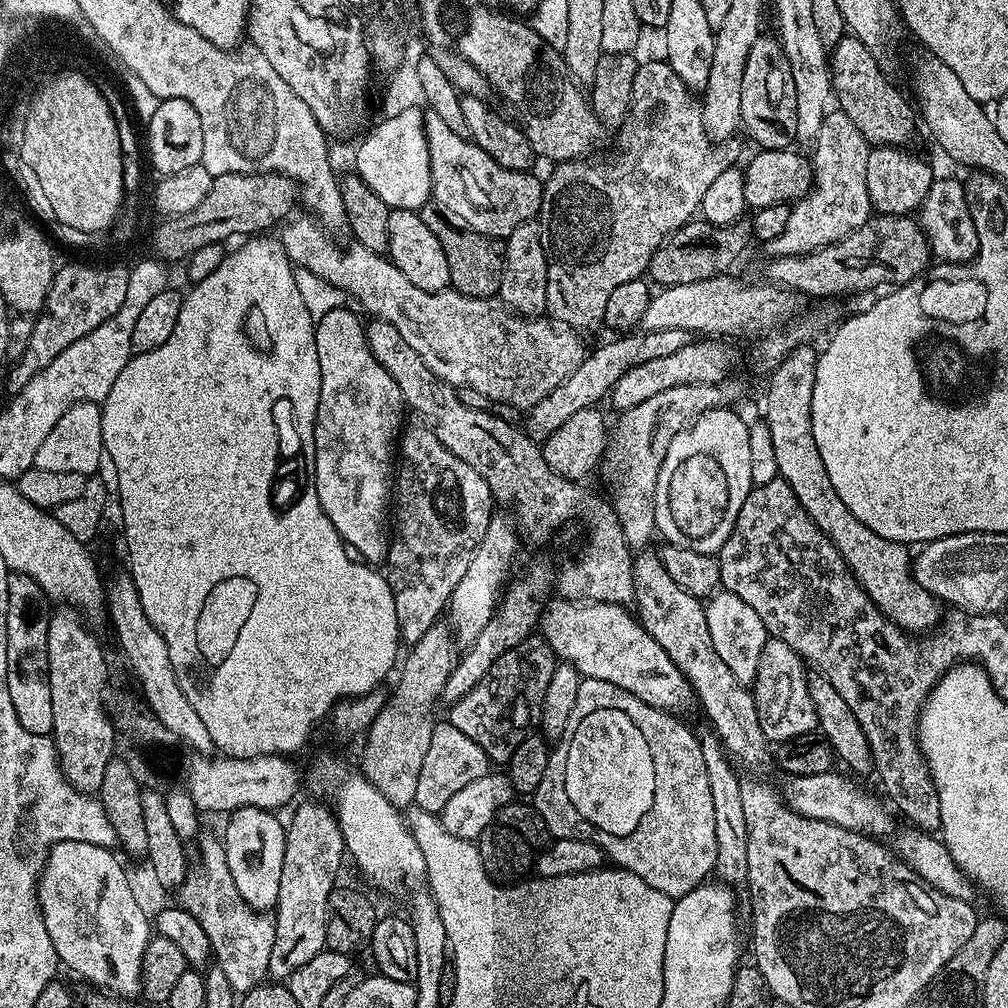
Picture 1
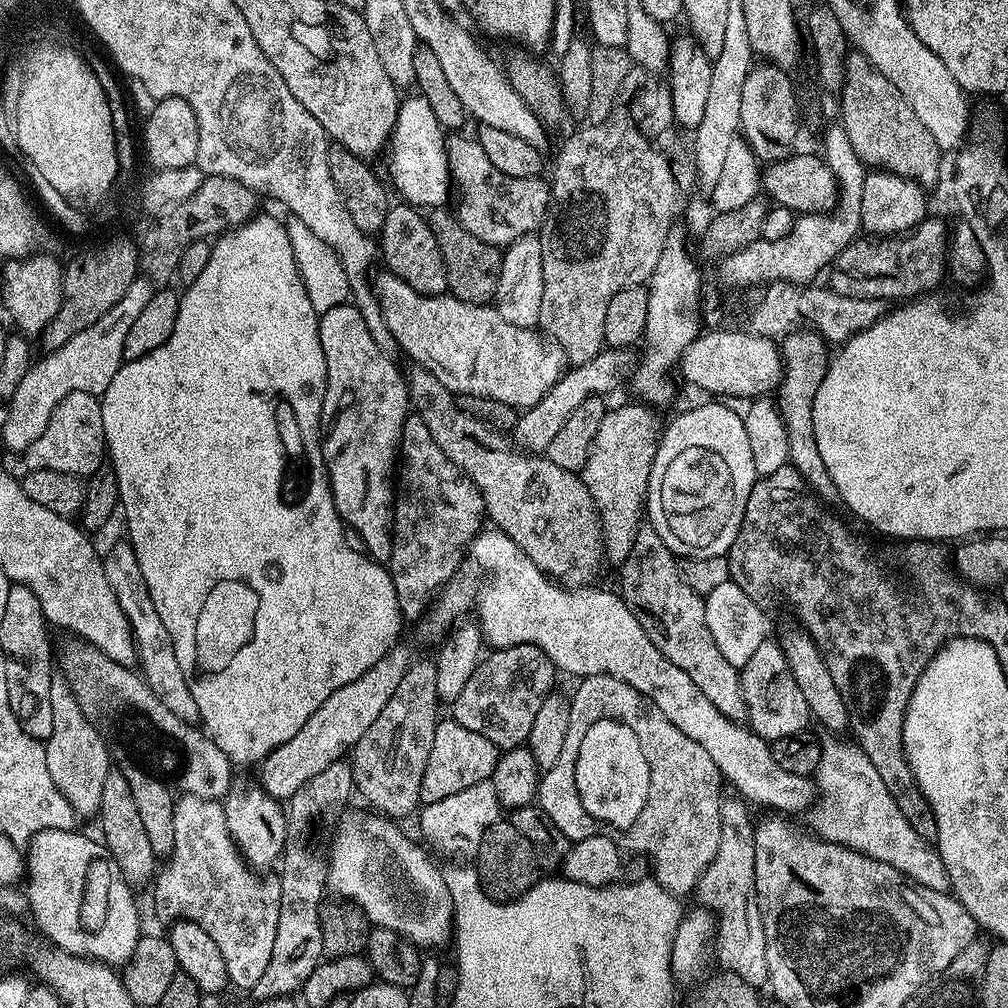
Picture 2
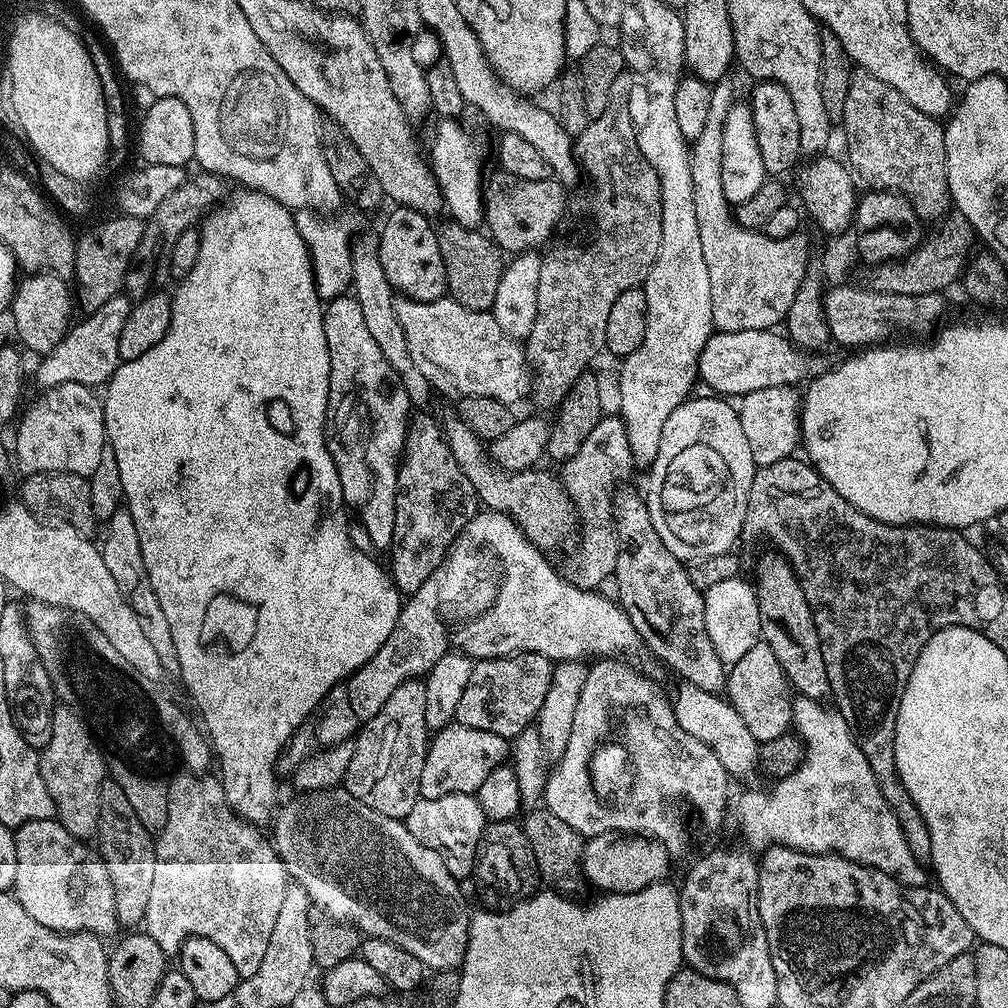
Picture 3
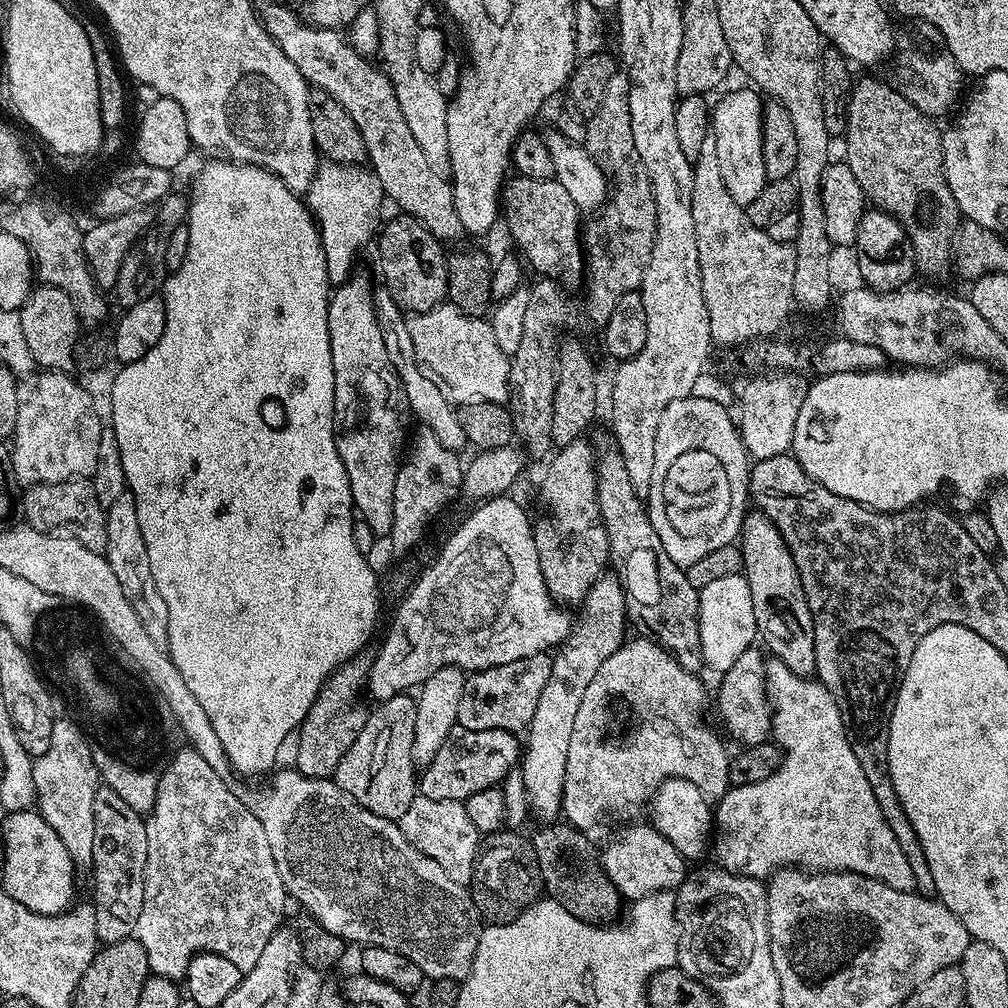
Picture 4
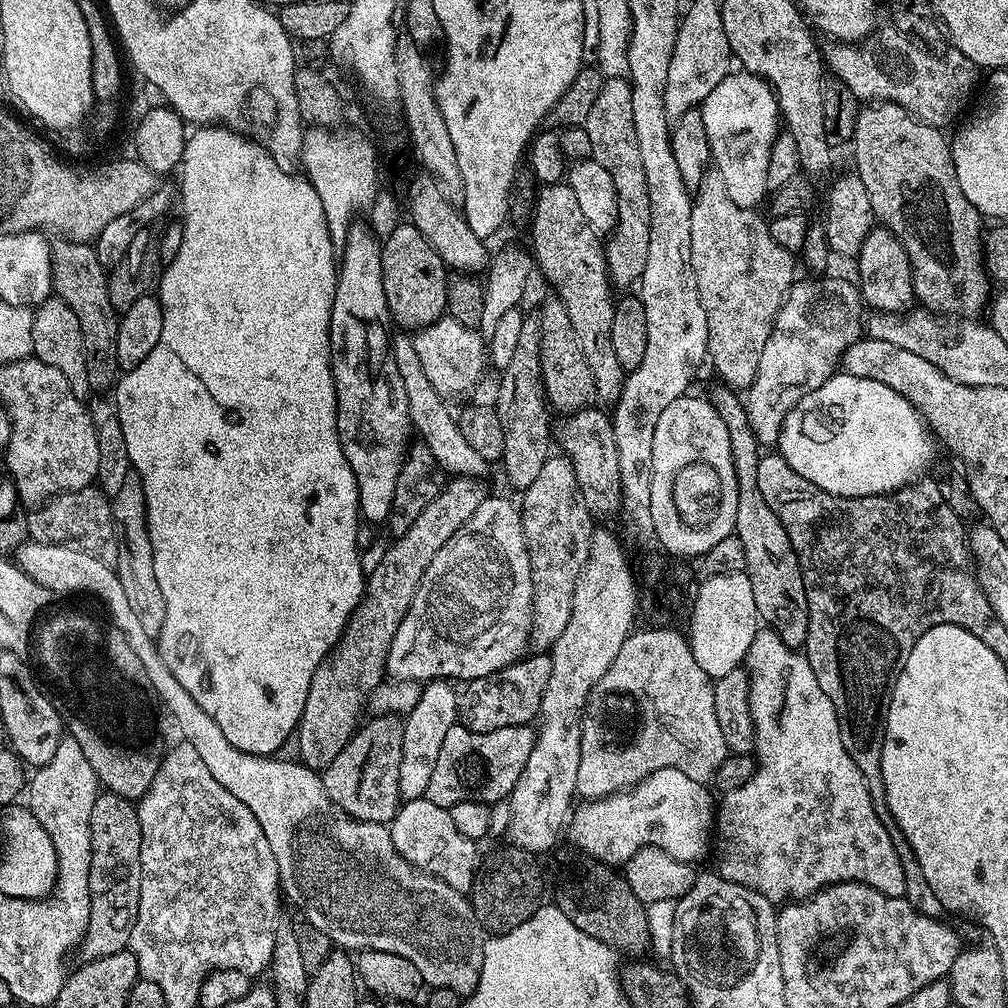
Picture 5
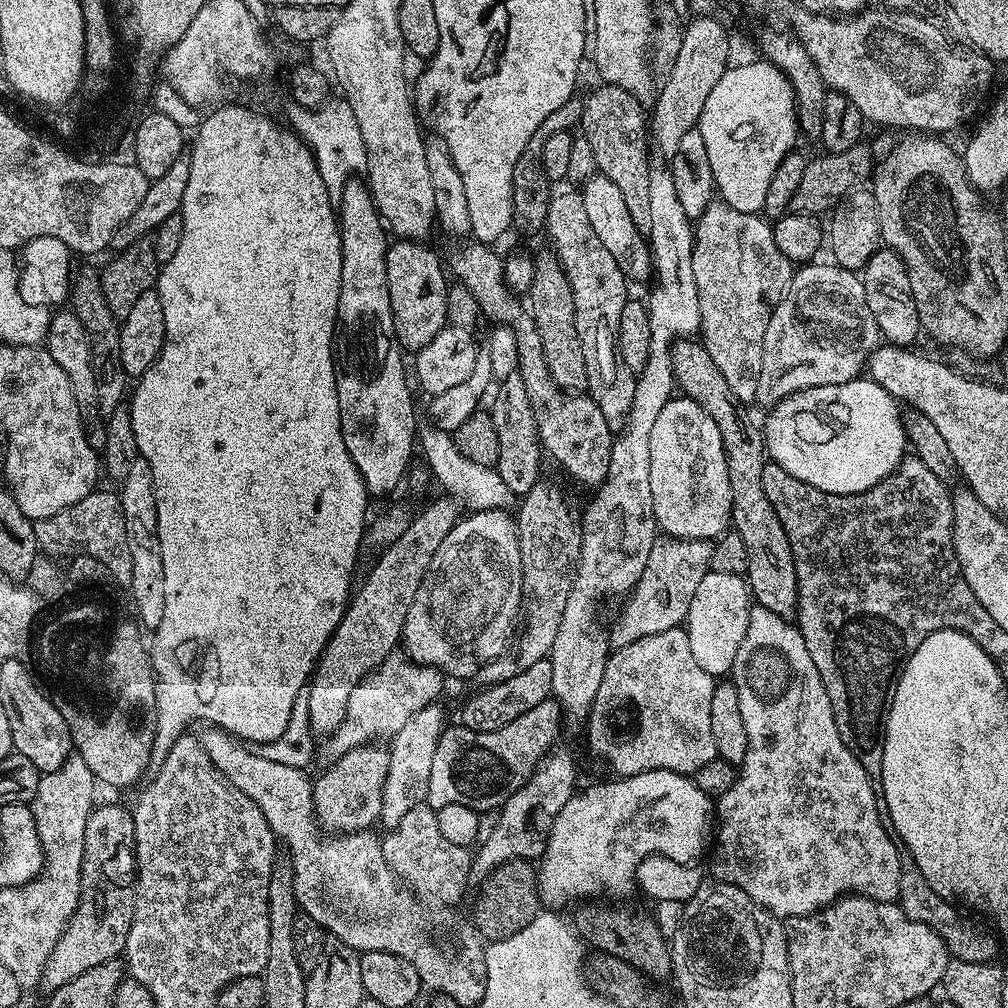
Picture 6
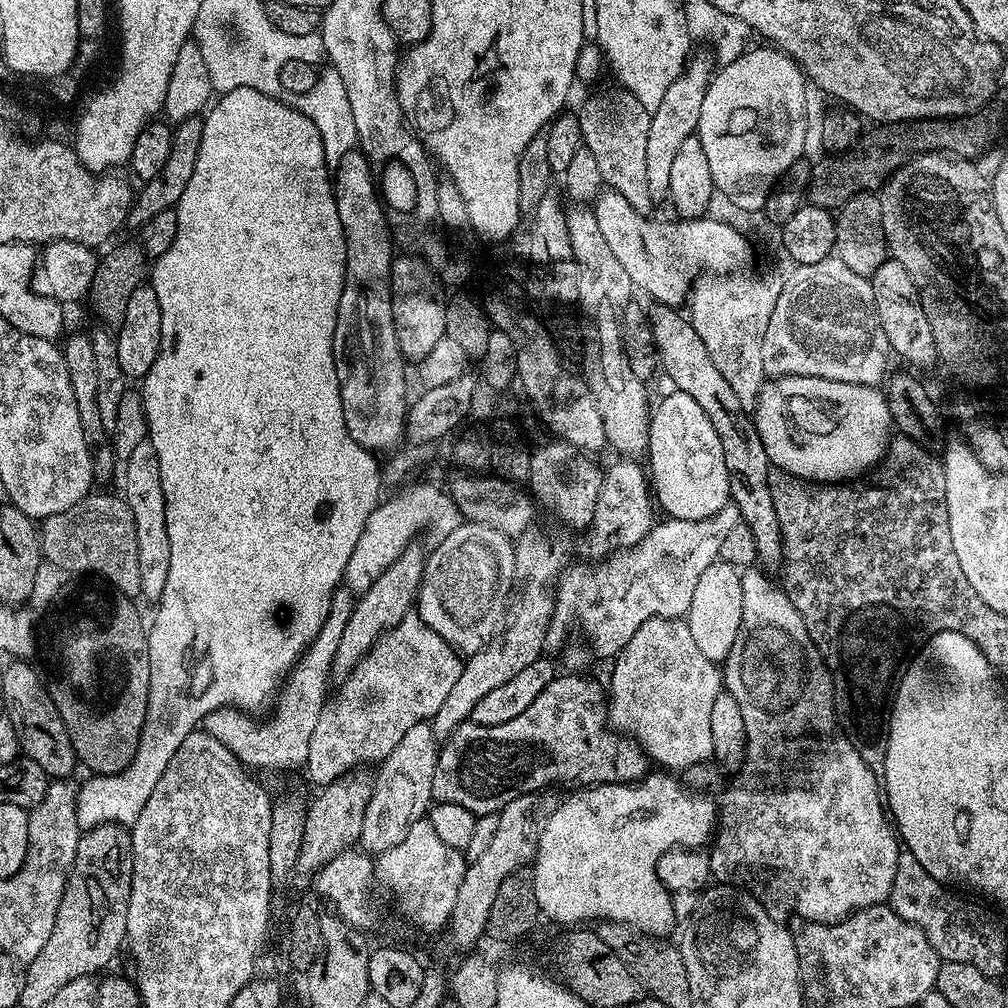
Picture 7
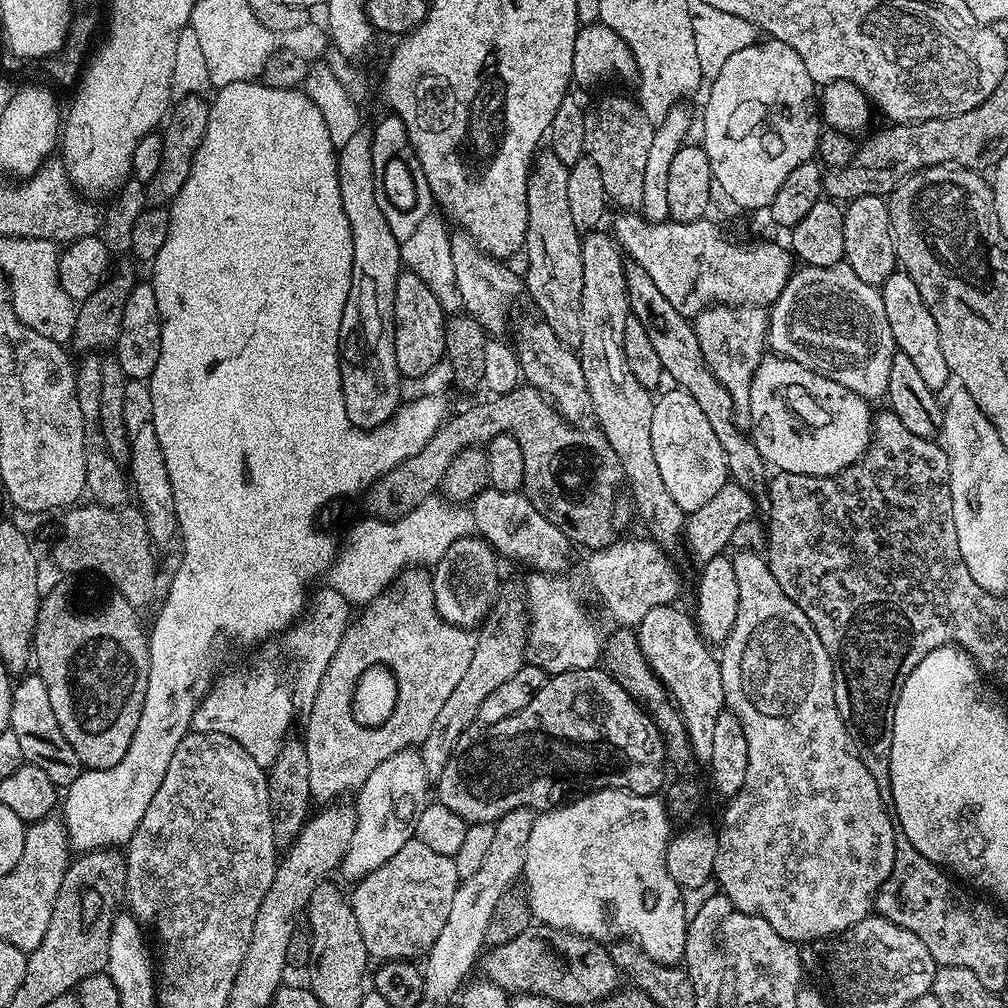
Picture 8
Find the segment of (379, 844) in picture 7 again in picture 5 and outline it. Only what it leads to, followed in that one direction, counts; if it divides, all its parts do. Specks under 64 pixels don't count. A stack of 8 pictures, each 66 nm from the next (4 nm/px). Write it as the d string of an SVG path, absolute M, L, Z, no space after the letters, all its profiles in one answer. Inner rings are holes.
M447 679L427 681L420 691L418 702L403 717L404 733L402 734L402 758L398 786L404 800L418 800L427 793L430 786L430 774L434 774L434 762L438 762L438 750L442 750L442 742L446 734L458 722L460 702L457 689L454 690L451 686L453 687Z

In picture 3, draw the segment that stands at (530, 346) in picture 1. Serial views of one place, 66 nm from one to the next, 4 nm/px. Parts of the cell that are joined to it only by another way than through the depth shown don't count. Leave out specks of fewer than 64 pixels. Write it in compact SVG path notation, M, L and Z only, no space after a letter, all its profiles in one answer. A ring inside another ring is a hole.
M400 298L396 313L414 366L422 370L439 395L452 396L453 401L467 396L498 398L509 406L516 406L520 396L529 395L530 365L521 341L510 339L494 322L491 311L470 310L451 298L434 302Z

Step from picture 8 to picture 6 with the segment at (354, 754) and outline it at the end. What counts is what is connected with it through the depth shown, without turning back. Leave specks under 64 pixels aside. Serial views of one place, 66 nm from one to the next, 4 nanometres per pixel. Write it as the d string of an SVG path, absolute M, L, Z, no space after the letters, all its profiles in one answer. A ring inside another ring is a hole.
M393 654L380 667L368 675L354 688L350 694L350 706L346 708L346 718L338 730L331 732L319 749L319 759L324 759L325 765L332 765L344 754L373 742L391 738L426 706L437 703L441 698L440 691L444 688L445 673L439 668L431 668L429 664L417 664L404 654Z

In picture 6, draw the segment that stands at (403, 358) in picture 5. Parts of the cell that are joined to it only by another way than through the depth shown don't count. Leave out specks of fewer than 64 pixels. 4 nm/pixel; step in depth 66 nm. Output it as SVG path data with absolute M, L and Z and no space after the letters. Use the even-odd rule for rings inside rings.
M425 423L418 432L418 448L424 451L427 467L431 475L445 488L449 497L457 501L469 504L472 512L481 512L491 508L511 509L513 485L509 484L505 477L501 476L496 468L480 466L478 462L472 462L462 454L456 445L456 437L451 432L436 427L435 424Z

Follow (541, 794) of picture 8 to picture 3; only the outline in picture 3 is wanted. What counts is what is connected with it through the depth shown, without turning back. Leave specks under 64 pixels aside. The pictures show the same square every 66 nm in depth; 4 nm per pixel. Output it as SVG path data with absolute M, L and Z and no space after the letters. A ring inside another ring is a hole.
M453 722L439 729L431 737L425 765L422 767L420 794L425 800L442 798L446 794L475 794L490 778L490 774L505 763L510 756L509 741L498 734L486 730L467 728L462 723Z

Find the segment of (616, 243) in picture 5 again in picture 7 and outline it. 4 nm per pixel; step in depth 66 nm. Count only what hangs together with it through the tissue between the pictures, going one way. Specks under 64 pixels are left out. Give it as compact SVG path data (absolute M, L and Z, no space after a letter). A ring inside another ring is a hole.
M613 88L613 92L600 92L597 96L590 97L578 108L583 147L594 154L605 185L611 191L622 194L622 198L626 198L626 202L630 202L638 214L646 216L654 208L654 201L650 198L650 185L646 179L646 138L650 135L652 113L625 88Z

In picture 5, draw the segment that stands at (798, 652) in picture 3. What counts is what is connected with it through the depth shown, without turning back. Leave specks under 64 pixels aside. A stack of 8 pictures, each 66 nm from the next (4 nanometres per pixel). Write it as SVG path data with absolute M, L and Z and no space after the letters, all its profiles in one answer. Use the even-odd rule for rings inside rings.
M719 387L710 393L710 399L718 410L718 418L722 418L722 422L726 422L726 430L730 430L730 452L734 454L734 472L738 478L738 518L734 535L742 542L742 550L746 550L744 571L748 573L750 586L754 589L756 615L778 634L778 638L782 638L782 642L786 642L786 646L800 650L808 637L808 603L806 586L802 582L802 566L798 566L798 554L794 554L794 546L790 546L786 526L778 522L778 514L766 506L766 498L762 498L758 491L758 462L762 446L756 441L743 399L733 389Z

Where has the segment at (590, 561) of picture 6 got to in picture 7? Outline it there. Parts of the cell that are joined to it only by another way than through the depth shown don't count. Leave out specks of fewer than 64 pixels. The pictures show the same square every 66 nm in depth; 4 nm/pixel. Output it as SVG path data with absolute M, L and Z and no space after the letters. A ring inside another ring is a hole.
M620 458L606 468L602 490L598 490L598 502L594 506L594 518L586 529L588 552L592 558L607 558L624 548L634 548L648 536L654 523L652 508L654 496L650 491L650 476L639 468L632 458Z

